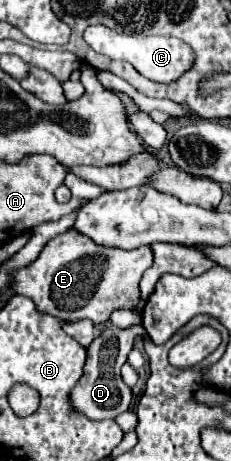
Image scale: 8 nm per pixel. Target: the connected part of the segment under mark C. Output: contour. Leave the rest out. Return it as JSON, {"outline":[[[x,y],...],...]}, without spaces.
{"outline":[[[122,35],[130,63],[148,79],[170,83],[192,65],[192,49],[176,37],[134,37]]]}

